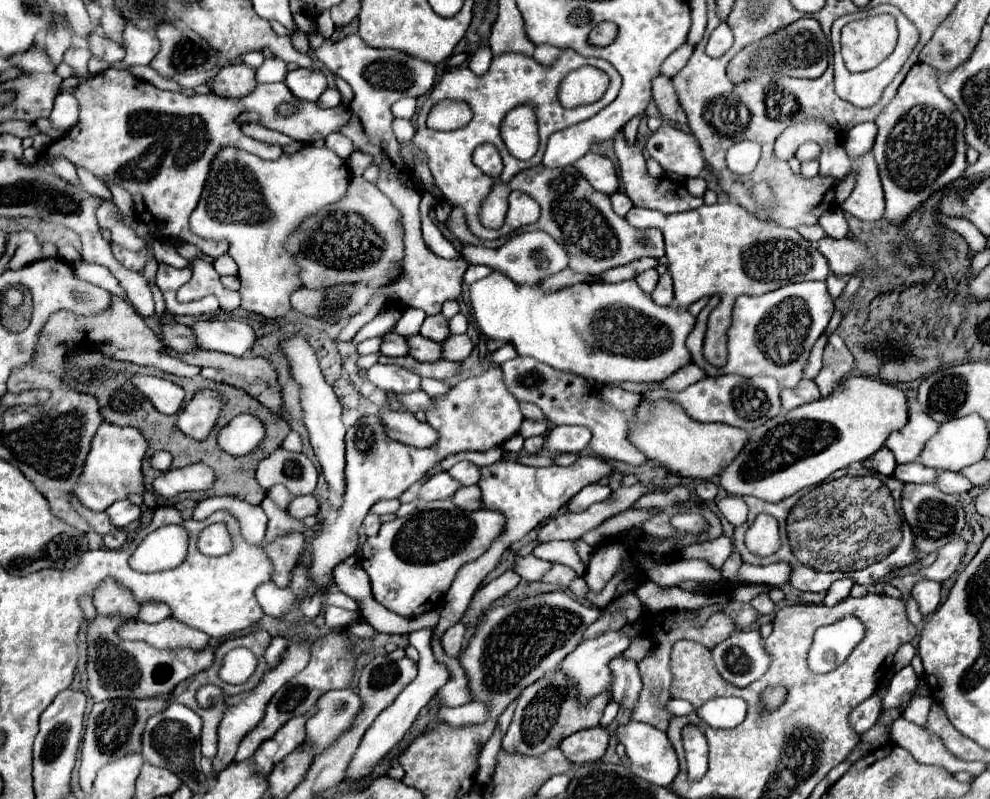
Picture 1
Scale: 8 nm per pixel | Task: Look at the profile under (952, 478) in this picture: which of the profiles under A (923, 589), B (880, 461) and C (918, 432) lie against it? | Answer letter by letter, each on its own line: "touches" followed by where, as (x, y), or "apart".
A: apart
B: apart
C: apart

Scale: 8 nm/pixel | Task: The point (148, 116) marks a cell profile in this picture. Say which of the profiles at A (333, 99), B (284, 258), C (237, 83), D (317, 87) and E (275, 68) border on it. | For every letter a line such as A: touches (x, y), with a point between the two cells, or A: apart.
A: touches (326, 108)
B: touches (204, 185)
C: touches (234, 96)
D: touches (296, 96)
E: touches (270, 82)

